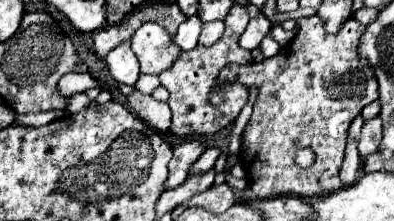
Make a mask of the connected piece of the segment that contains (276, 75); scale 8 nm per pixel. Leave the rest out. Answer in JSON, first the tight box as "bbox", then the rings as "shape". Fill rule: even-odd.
{"bbox":[210,16,378,200],"shape":[[[320,16],[300,18],[298,32],[280,52],[280,58],[264,62],[230,64],[218,76],[218,88],[210,94],[214,106],[222,104],[222,88],[242,84],[248,90],[258,88],[252,116],[240,136],[240,164],[248,170],[248,186],[256,200],[274,196],[318,198],[342,190],[338,178],[344,160],[346,132],[360,110],[378,100],[378,84],[370,68],[360,62],[356,48],[364,26],[354,18],[346,20],[336,36],[324,32]],[[300,148],[314,150],[314,164],[302,168],[294,162]]]}

